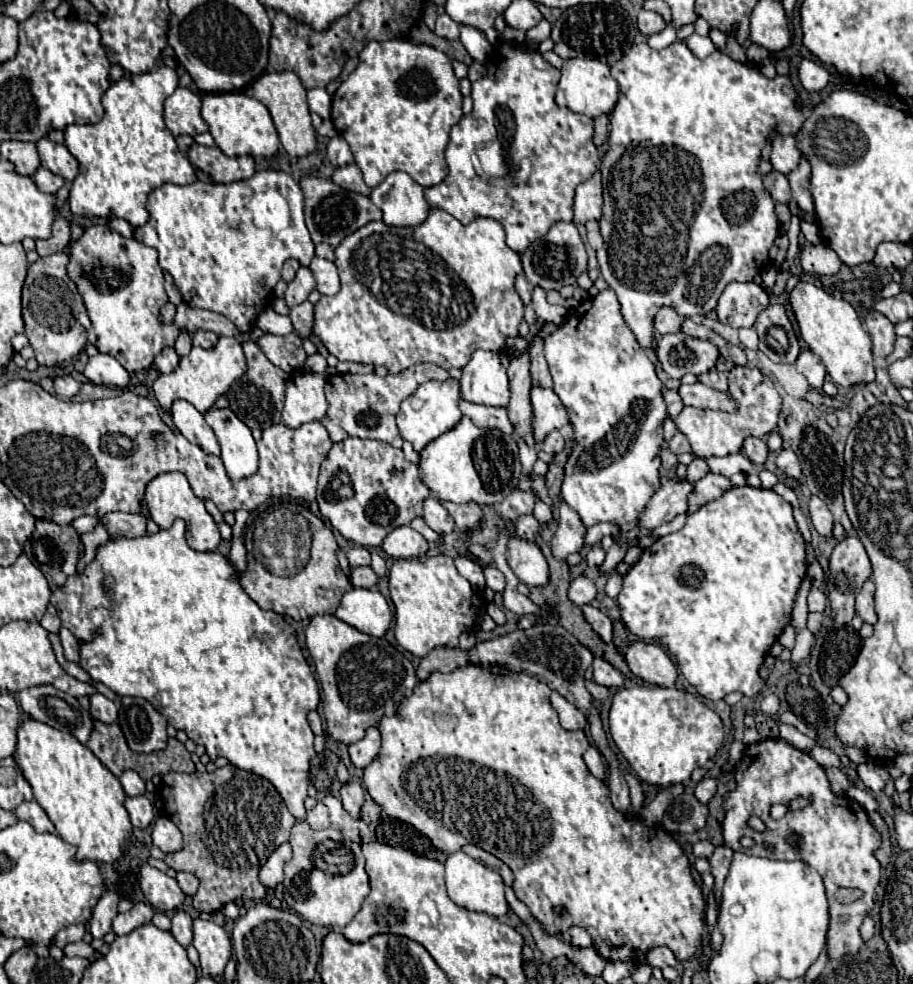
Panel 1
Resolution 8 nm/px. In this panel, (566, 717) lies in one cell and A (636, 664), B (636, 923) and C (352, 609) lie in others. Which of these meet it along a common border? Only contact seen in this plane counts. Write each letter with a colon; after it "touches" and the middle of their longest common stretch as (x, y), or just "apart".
A: apart
B: touches (560, 723)
C: apart

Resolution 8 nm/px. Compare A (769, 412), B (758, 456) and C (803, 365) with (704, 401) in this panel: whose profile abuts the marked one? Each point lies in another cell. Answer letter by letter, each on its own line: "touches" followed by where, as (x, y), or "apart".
A: touches (718, 409)
B: apart
C: apart

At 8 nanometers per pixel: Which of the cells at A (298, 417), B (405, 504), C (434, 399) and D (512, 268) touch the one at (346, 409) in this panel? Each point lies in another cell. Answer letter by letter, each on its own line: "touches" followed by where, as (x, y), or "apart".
A: touches (325, 399)
B: touches (369, 438)
C: touches (410, 395)
D: touches (420, 363)

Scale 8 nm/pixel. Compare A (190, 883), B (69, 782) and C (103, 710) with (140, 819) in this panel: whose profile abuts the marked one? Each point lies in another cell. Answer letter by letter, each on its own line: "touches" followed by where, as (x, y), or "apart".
A: apart
B: touches (128, 813)
C: apart

